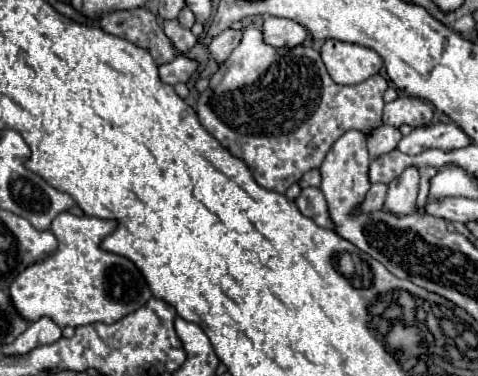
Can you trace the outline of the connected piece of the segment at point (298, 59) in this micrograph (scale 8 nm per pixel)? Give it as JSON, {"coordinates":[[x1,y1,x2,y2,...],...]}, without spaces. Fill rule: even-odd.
{"coordinates":[[247,24,241,44,231,52,227,62,219,64,219,70,211,76,209,88,197,98,197,116,203,128,219,140,231,154,239,156,253,170,253,178,259,186,285,194,305,172,321,166,325,154,333,142,347,130,361,130,369,134,379,128,383,116,383,94,387,82,375,74,355,86,341,86,331,80,317,50,311,46,273,48,263,42,257,24]]}

